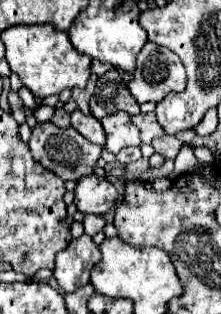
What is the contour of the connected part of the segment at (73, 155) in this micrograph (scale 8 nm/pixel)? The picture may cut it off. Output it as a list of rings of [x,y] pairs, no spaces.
[[[50,121],[36,123],[36,127],[32,129],[32,137],[30,137],[28,145],[30,145],[32,157],[34,157],[40,165],[44,165],[46,169],[50,169],[52,173],[60,175],[64,181],[80,179],[80,177],[84,177],[84,175],[90,175],[90,173],[92,173],[92,167],[94,167],[96,161],[100,159],[100,151],[102,151],[100,145],[94,145],[94,143],[90,143],[88,139],[84,139],[74,127],[60,129],[60,127],[56,127],[54,123],[50,123]]]

